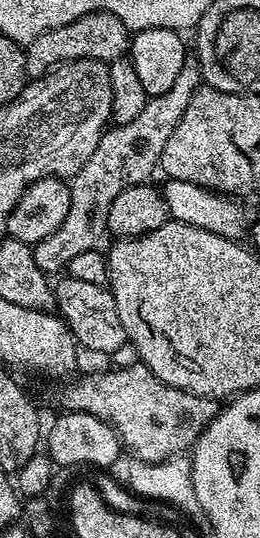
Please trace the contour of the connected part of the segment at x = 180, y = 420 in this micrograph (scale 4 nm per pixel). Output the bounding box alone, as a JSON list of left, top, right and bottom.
[60,361,218,463]

